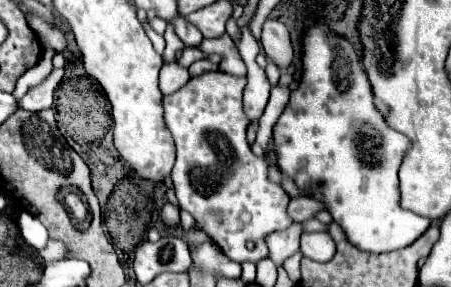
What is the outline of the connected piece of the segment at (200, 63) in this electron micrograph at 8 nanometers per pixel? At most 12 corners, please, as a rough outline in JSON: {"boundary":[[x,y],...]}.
{"boundary":[[197,60],[189,66],[191,76],[217,70],[209,60]]}

